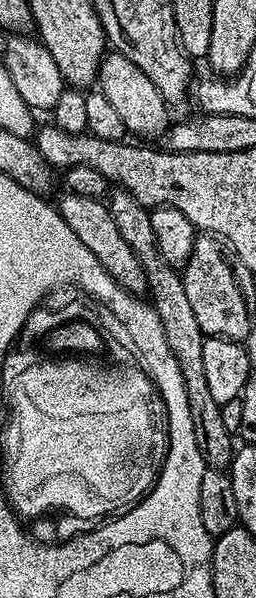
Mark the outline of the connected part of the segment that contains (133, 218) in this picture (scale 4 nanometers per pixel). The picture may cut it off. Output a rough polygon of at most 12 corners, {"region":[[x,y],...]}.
{"region":[[120,189],[107,206],[143,265],[149,301],[183,374],[206,466],[233,435],[207,386],[206,338],[180,272],[163,261],[148,208]]}

